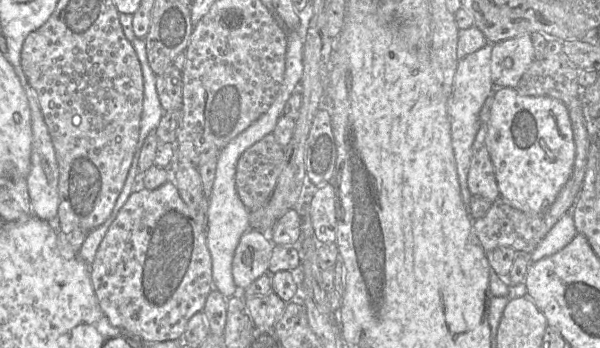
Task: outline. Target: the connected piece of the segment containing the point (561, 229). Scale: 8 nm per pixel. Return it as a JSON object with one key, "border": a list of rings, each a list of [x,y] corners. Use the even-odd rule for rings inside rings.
{"border":[[[572,212],[565,213],[537,247],[528,254],[530,263],[553,255],[569,244],[577,235]]]}

